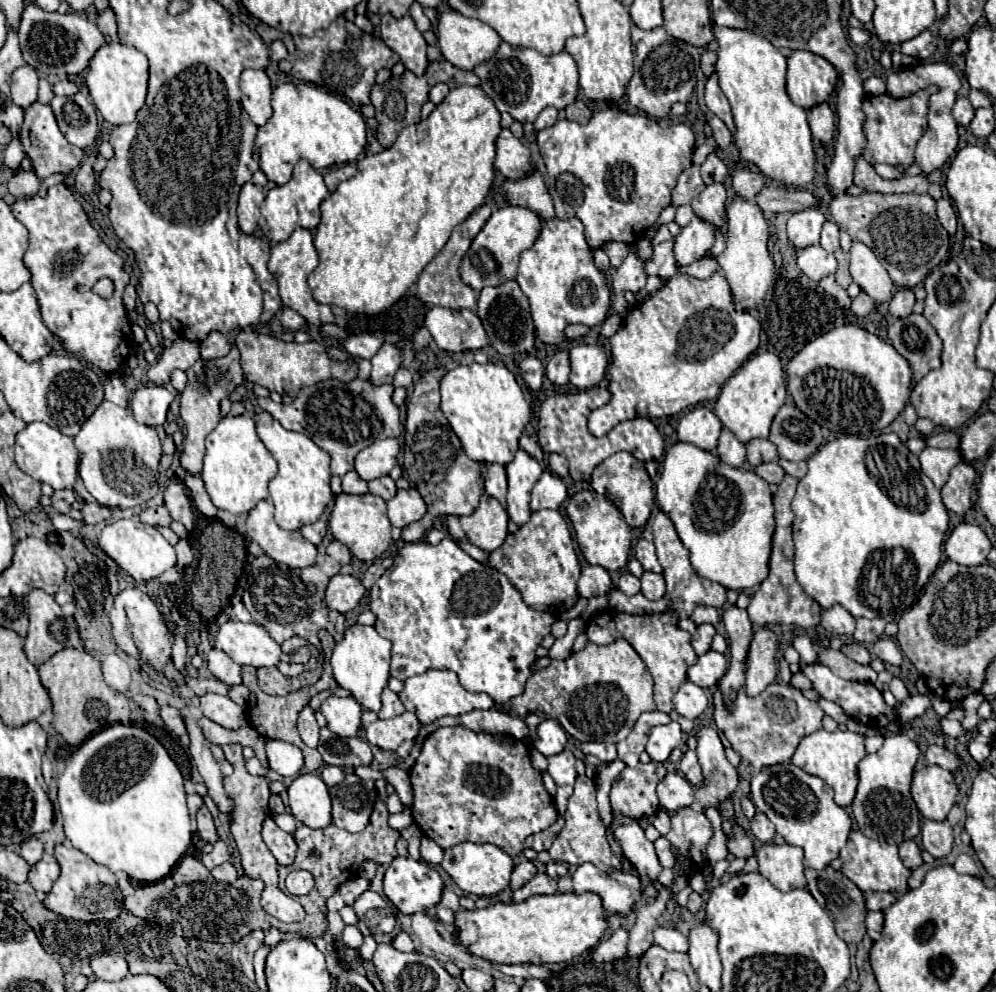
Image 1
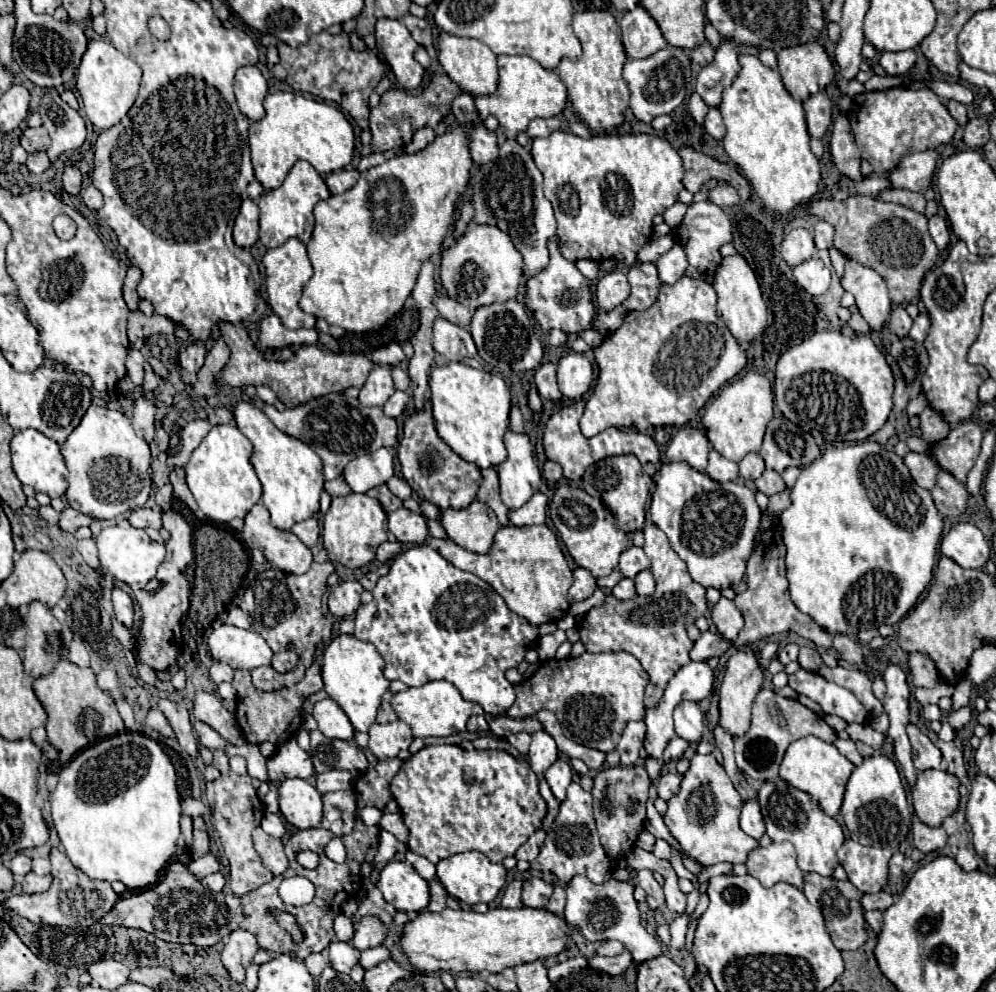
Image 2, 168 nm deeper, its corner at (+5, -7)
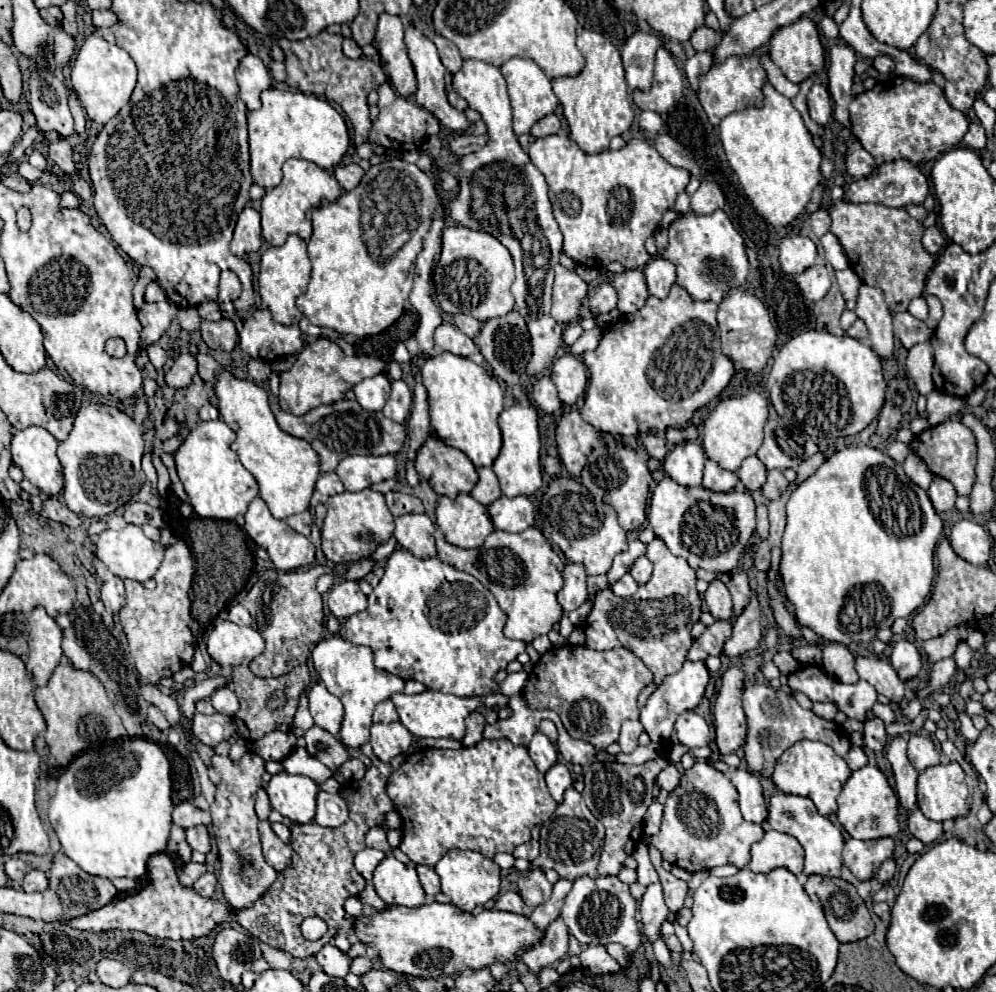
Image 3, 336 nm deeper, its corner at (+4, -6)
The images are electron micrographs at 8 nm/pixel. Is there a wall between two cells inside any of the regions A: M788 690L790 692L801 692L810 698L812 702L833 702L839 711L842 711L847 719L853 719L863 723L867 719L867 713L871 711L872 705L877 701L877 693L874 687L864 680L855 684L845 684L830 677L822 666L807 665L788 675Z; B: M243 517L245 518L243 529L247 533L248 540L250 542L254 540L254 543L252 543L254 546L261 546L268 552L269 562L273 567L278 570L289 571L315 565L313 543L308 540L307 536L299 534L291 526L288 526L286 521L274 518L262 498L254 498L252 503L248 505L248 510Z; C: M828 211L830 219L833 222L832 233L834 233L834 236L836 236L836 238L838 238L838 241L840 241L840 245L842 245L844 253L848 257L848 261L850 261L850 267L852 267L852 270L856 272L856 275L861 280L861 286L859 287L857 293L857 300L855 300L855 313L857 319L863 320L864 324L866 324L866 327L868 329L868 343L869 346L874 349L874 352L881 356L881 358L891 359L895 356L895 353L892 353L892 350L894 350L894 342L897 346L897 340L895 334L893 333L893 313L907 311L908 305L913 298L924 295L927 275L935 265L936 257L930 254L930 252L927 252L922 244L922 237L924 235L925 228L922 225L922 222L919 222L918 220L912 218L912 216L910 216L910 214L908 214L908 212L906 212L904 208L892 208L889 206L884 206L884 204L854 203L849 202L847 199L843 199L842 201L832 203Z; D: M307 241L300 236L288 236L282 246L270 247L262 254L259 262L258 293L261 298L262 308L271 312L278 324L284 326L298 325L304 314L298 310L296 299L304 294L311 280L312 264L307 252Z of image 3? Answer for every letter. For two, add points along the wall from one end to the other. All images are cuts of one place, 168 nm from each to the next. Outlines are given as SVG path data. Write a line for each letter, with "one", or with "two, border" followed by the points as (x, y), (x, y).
A: one
B: one
C: two, border (861, 283), (879, 287), (883, 293), (887, 308), (892, 313)
D: one

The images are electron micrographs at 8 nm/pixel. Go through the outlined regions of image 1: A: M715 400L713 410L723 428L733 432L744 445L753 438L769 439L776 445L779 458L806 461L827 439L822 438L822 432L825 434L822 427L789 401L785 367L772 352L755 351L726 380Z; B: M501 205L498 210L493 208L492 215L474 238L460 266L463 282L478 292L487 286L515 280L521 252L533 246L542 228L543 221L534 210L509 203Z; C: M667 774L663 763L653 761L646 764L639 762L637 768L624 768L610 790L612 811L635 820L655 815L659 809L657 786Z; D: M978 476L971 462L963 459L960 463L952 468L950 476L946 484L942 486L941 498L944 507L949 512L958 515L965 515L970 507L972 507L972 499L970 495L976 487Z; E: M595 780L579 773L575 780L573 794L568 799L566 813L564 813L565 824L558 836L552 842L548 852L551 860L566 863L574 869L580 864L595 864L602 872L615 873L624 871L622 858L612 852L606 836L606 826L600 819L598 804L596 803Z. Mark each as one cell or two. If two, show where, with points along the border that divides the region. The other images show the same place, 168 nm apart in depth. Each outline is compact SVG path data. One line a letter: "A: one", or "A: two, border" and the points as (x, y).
A: two, border (788, 401), (773, 416), (768, 433), (769, 438)
B: one
C: one
D: one
E: one

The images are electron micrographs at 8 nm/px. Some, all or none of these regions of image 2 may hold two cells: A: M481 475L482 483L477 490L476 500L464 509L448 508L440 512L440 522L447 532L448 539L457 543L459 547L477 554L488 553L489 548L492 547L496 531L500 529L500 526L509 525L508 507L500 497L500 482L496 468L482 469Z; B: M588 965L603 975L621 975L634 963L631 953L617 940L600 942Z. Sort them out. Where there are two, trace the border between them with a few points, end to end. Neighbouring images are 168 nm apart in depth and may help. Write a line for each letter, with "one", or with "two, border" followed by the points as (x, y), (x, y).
A: two, border (476, 500), (484, 502), (490, 508), (500, 525)
B: two, border (625, 950), (617, 955), (610, 956), (596, 952)

